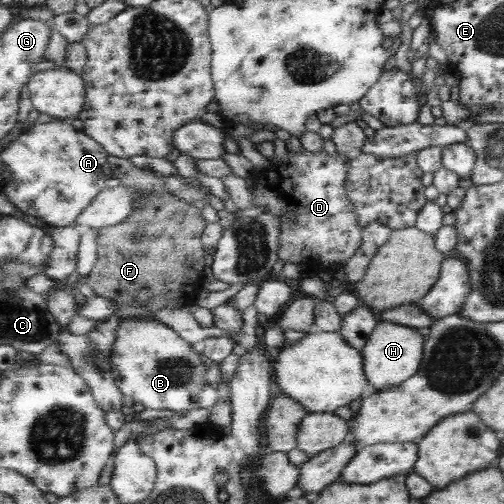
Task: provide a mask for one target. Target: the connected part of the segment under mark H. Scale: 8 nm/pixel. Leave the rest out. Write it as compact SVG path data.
M379 320L362 350L367 379L375 388L375 392L403 385L409 378L415 377L422 365L425 344L426 335L423 330Z

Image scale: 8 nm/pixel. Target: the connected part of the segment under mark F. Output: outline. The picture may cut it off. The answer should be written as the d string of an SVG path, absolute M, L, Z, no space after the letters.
M109 156L110 166L114 171L114 177L120 180L121 185L132 186L136 190L142 190L144 194L147 195L140 204L140 207L137 207L134 210L134 213L130 214L130 217L127 217L125 221L121 221L119 224L108 226L100 230L99 235L99 260L95 269L88 275L87 284L91 287L93 292L96 295L115 301L119 305L119 312L115 316L119 319L147 319L153 318L153 313L165 308L187 308L191 304L195 304L197 294L202 290L201 284L203 281L203 275L205 275L205 244L203 244L202 234L204 233L205 227L208 224L201 216L201 209L189 204L187 201L178 199L173 193L170 193L170 190L165 186L165 177L158 173L155 173L151 170L147 170L143 167L137 167L135 164L132 164L128 158L121 158L117 156Z

